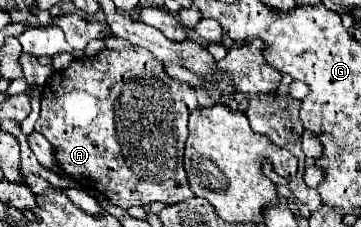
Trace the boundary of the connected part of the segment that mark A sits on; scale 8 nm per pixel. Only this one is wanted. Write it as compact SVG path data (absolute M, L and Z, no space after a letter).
M103 49L93 57L74 60L67 69L49 77L41 91L41 117L35 123L35 131L53 145L55 161L67 177L85 189L99 191L113 205L123 209L153 201L171 205L195 195L183 173L183 147L189 133L189 113L197 107L195 87L169 77L147 49Z

